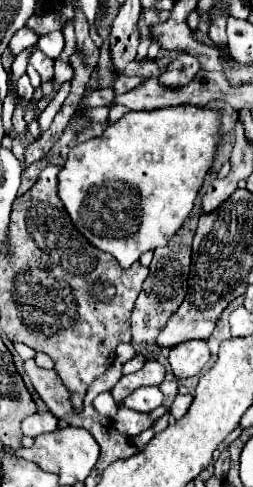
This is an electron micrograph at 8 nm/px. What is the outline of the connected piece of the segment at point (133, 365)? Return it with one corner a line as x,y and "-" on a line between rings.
138,354
134,358
132,358
132,360
129,360
125,364
123,364
122,373
126,375
129,373
136,372
140,370
146,362
147,359
144,356

